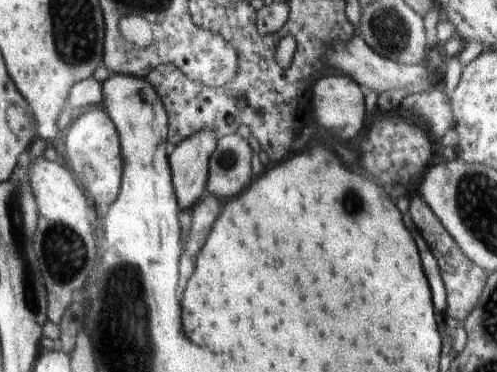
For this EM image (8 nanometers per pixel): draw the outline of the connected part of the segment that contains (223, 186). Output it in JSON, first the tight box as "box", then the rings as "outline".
{"box":[207,134,252,197],"outline":[[[239,134],[221,137],[209,157],[207,190],[218,197],[242,193],[252,179],[250,144]]]}

